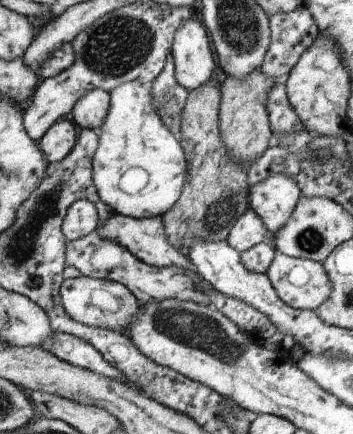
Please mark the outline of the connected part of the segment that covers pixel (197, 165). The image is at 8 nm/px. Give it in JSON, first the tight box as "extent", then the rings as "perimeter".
{"extent":[163,70,278,253],"perimeter":[[[257,70],[247,79],[228,76],[221,85],[208,81],[190,92],[179,136],[189,164],[188,177],[179,201],[163,216],[167,239],[175,249],[189,253],[194,240],[227,240],[235,223],[251,208],[248,170],[270,148],[274,132],[267,101],[278,82]]]}

